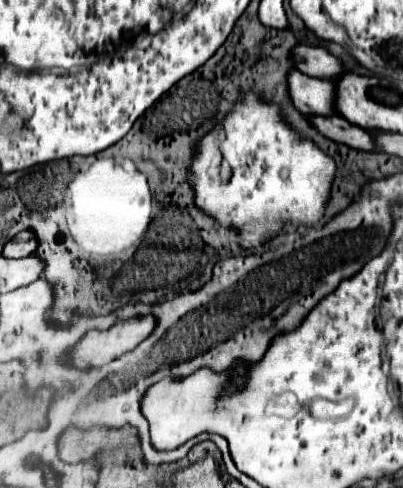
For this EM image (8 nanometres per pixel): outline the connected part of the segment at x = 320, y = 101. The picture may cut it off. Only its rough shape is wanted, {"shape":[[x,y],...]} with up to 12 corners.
{"shape":[[293,69],[289,93],[305,115],[337,115],[333,81]]}

